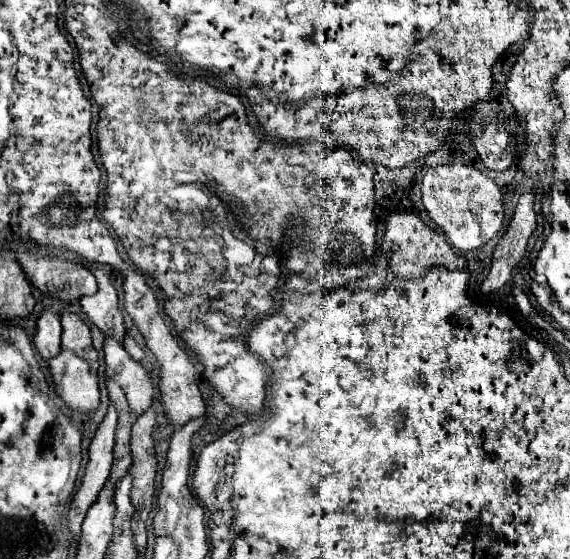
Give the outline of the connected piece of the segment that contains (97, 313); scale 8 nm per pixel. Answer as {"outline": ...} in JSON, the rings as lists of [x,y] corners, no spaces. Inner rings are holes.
{"outline":[[[92,270],[98,280],[98,292],[94,296],[84,296],[80,300],[84,314],[88,320],[100,328],[104,336],[110,336],[122,344],[124,340],[124,324],[122,314],[118,310],[118,294],[110,282],[110,278],[102,270]]]}

